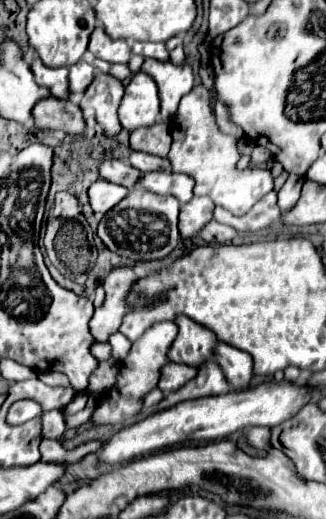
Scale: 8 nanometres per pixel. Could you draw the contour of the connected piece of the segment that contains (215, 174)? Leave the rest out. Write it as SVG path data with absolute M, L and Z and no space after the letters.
M199 82L191 90L191 94L187 94L187 98L183 98L183 102L179 104L179 110L171 122L171 136L173 146L167 158L173 164L173 172L193 176L195 196L209 196L215 204L223 206L233 216L245 216L255 202L259 202L265 194L273 190L273 176L267 168L235 168L239 160L237 140L219 132L209 106L207 88Z

